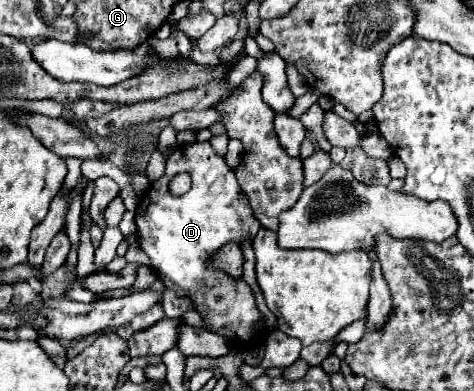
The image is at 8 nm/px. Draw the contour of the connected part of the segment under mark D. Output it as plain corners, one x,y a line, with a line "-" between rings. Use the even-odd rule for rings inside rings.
209,142
175,148
167,158
165,174
155,180
141,198
135,212
135,224
137,242
149,256
155,274
171,280
185,292
185,298
189,298
193,308
201,314
209,332
233,342
253,342
257,334
267,328
263,314
257,310
251,286
243,278
233,278
227,272
209,268
209,262
225,244
235,242
241,246
241,240
251,240
261,226
233,170
213,152
-
181,172
191,176
193,186
187,194
173,196
169,182

